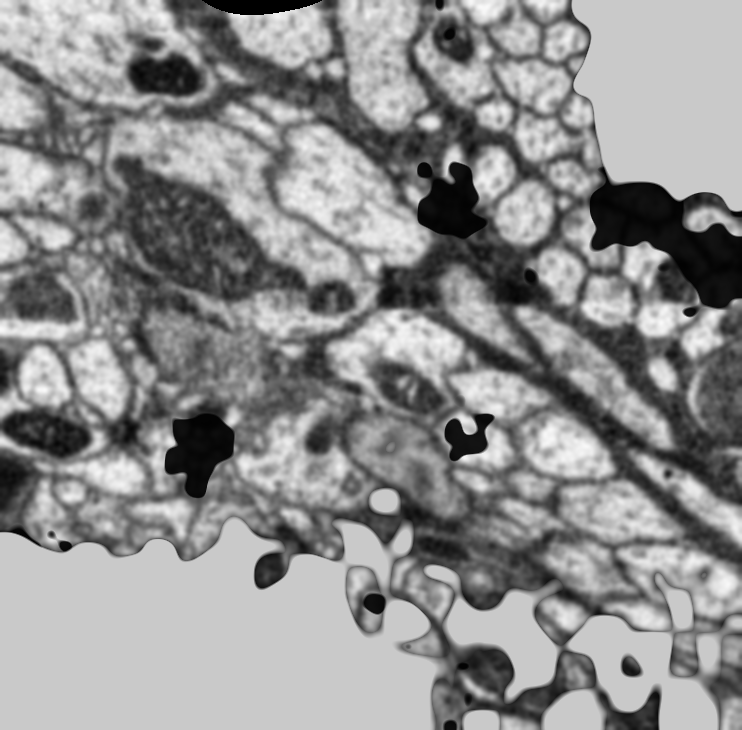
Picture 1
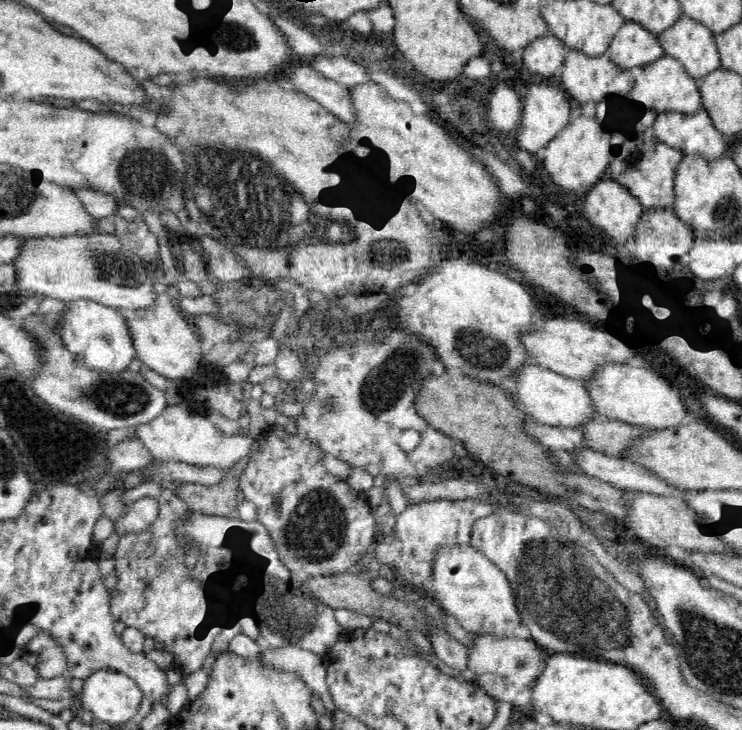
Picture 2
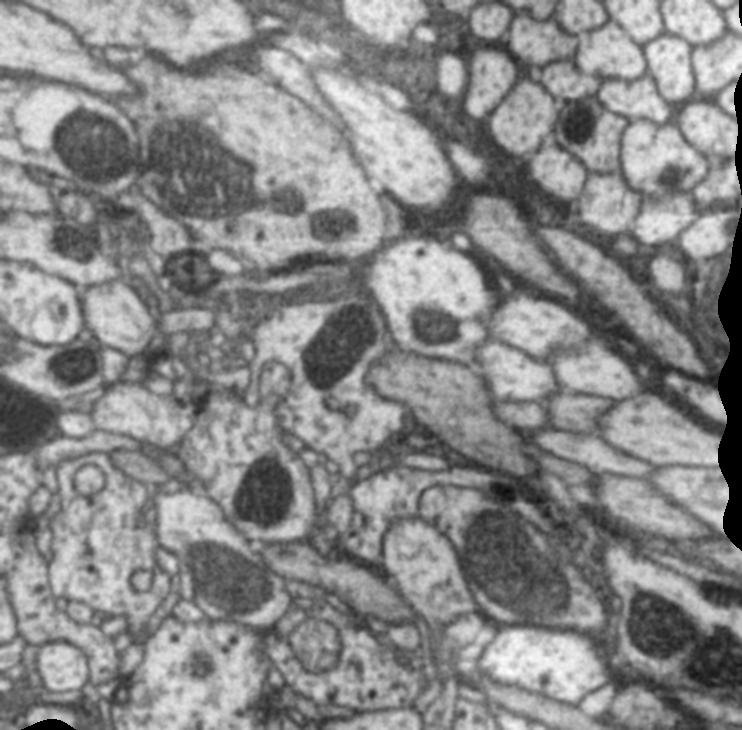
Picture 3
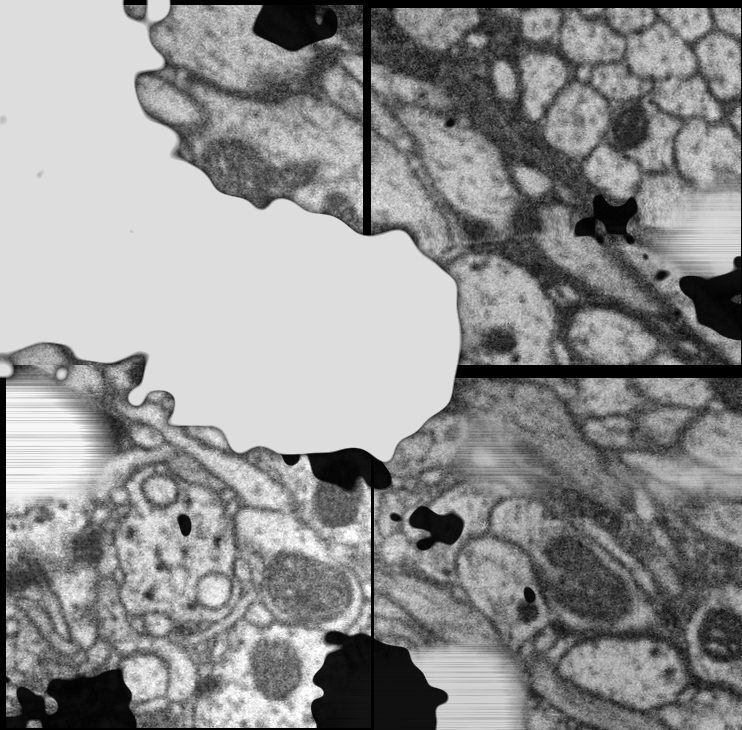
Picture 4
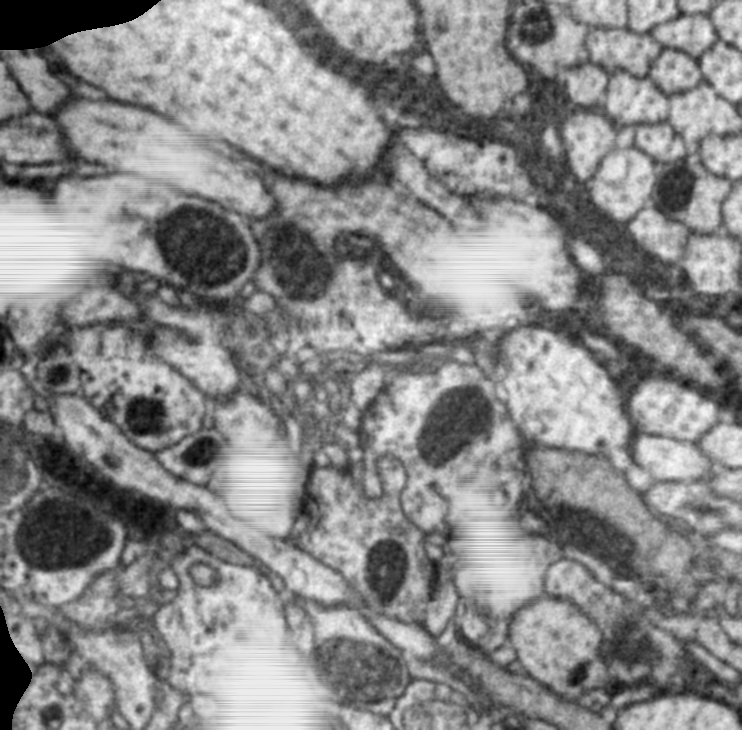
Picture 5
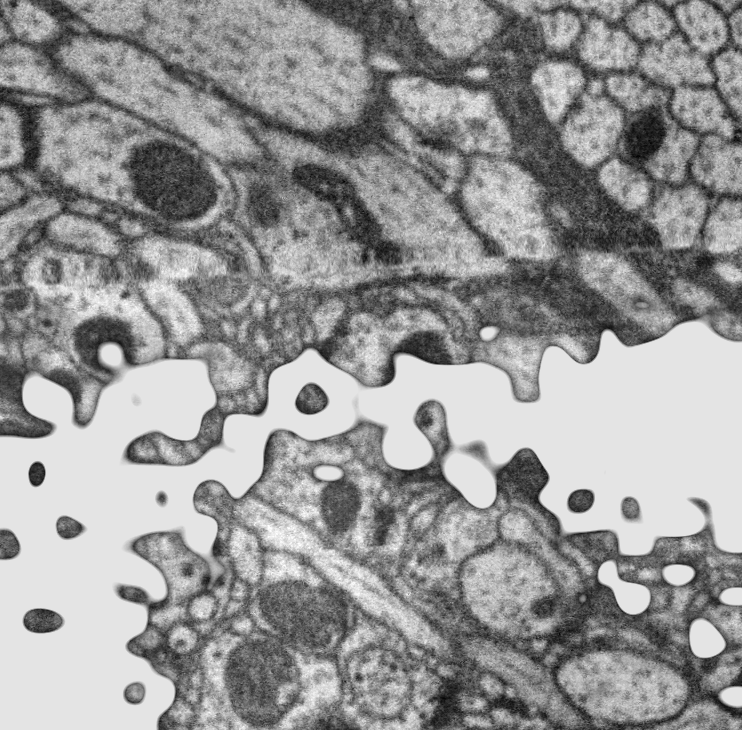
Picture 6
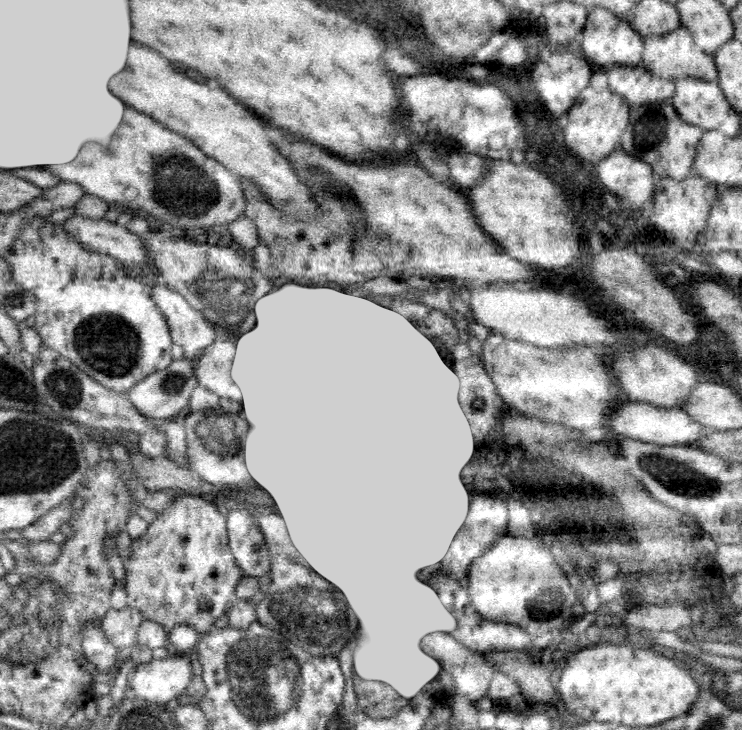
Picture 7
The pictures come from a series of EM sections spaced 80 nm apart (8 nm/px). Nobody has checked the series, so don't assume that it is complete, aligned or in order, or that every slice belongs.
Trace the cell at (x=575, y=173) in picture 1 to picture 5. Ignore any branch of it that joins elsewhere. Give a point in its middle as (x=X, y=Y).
(x=658, y=140)

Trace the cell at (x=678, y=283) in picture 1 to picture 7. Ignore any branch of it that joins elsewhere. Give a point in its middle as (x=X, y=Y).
(x=730, y=161)

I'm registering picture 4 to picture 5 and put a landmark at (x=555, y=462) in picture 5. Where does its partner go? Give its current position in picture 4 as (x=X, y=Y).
(x=511, y=398)

